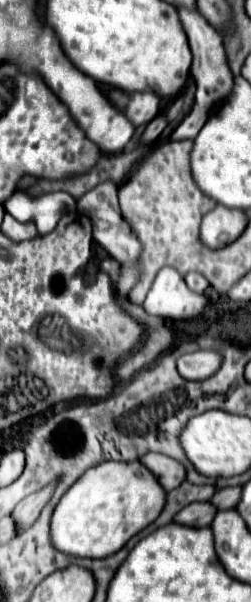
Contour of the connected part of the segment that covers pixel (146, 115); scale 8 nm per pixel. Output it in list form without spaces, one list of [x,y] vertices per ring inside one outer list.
[[[129,93],[129,101],[125,107],[125,115],[127,119],[139,127],[139,125],[147,125],[151,119],[157,117],[159,113],[159,105],[161,105],[161,97],[157,93]]]

